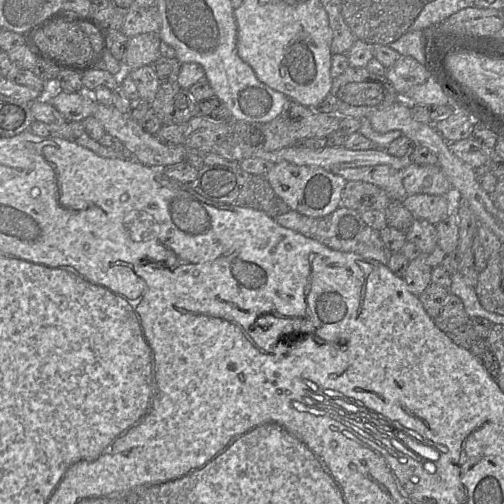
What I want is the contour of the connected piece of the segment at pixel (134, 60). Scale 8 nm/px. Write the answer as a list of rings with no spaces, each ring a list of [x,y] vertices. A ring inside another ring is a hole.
[[[143,33],[130,37],[122,59],[124,71],[152,66],[160,57],[160,44],[158,33]]]

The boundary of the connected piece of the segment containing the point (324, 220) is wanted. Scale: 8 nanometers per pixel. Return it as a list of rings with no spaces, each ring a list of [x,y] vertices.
[[[343,206],[325,217],[309,217],[289,210],[273,219],[281,226],[292,229],[302,235],[317,240],[325,246],[344,252],[353,252],[365,258],[387,265],[393,252],[380,239],[379,231],[368,226],[360,216],[361,212]]]

